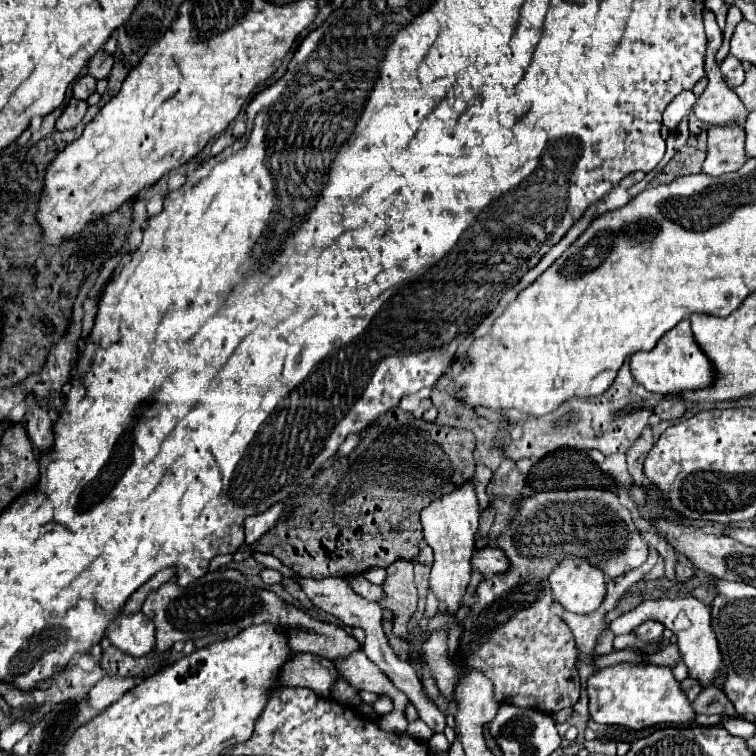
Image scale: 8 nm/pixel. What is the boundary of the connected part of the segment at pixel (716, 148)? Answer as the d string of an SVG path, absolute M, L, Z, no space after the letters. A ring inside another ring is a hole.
M709 126L709 146L707 158L703 162L703 172L711 176L723 176L739 170L745 162L745 132L739 126Z

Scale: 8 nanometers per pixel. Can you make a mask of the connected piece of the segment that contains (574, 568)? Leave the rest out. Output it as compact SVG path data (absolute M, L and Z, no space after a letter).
M567 558L549 576L553 598L575 614L595 612L605 600L605 574L585 560Z

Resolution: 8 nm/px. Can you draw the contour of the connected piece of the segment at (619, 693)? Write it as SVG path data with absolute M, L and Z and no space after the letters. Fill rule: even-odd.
M619 662L615 666L599 668L587 678L589 718L597 724L617 724L633 730L641 730L655 724L689 726L693 722L693 708L687 696L679 692L679 684L671 672L671 666L657 664L631 664Z

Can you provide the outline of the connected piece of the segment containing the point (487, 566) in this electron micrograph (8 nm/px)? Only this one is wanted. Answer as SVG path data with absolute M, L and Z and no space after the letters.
M485 546L481 550L475 550L471 556L473 570L481 572L483 576L493 576L497 572L507 570L507 558L503 556L503 550L495 546Z

